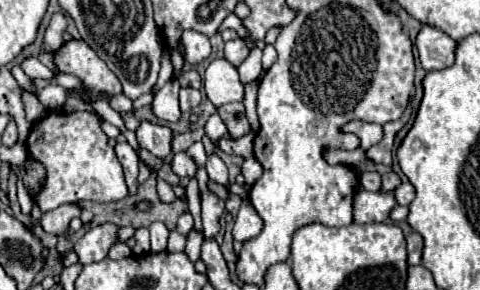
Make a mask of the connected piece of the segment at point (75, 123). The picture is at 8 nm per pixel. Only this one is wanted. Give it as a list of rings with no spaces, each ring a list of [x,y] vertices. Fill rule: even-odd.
[[[65,107],[49,109],[45,117],[33,123],[27,137],[31,159],[45,167],[45,179],[33,201],[41,213],[47,213],[63,203],[77,201],[121,201],[129,195],[123,169],[115,149],[109,147],[107,135],[101,129],[103,117],[91,111],[65,111]]]

